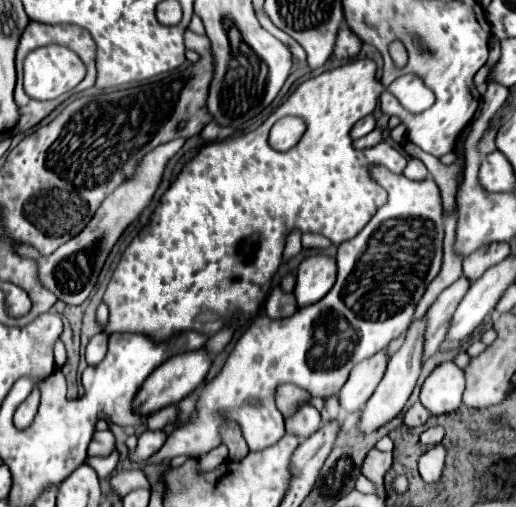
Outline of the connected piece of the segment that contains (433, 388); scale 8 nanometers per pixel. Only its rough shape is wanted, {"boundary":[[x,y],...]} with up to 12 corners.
{"boundary":[[439,364],[421,388],[431,414],[463,404],[465,372]]}

